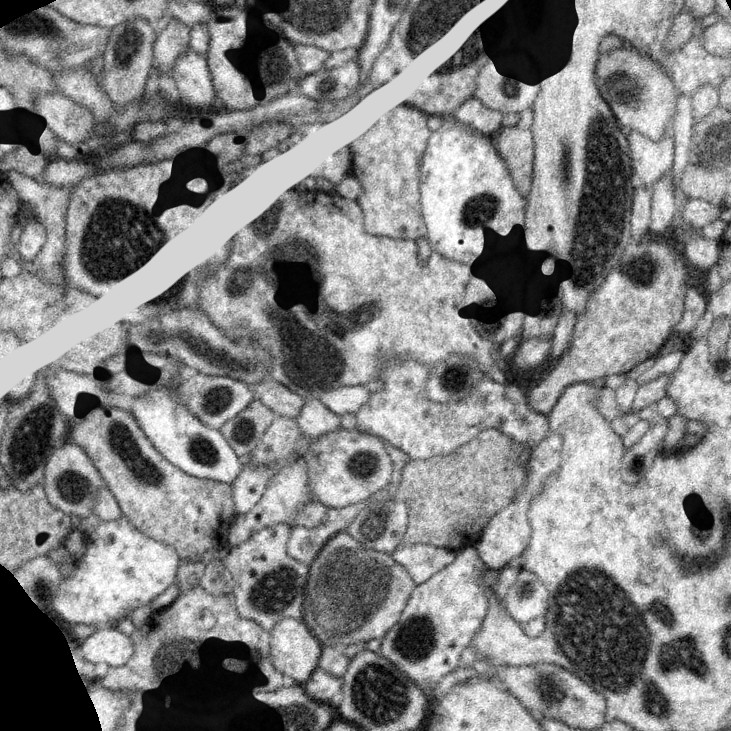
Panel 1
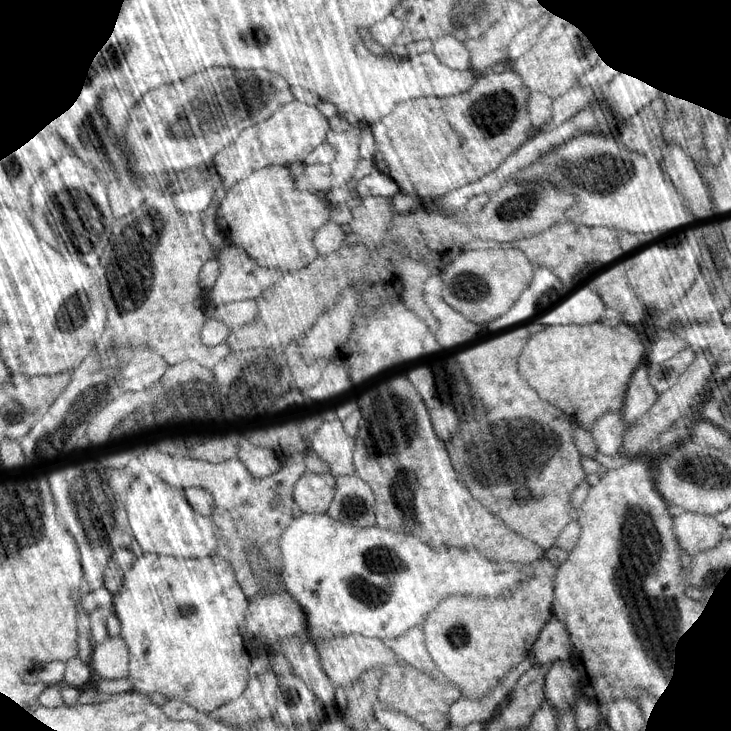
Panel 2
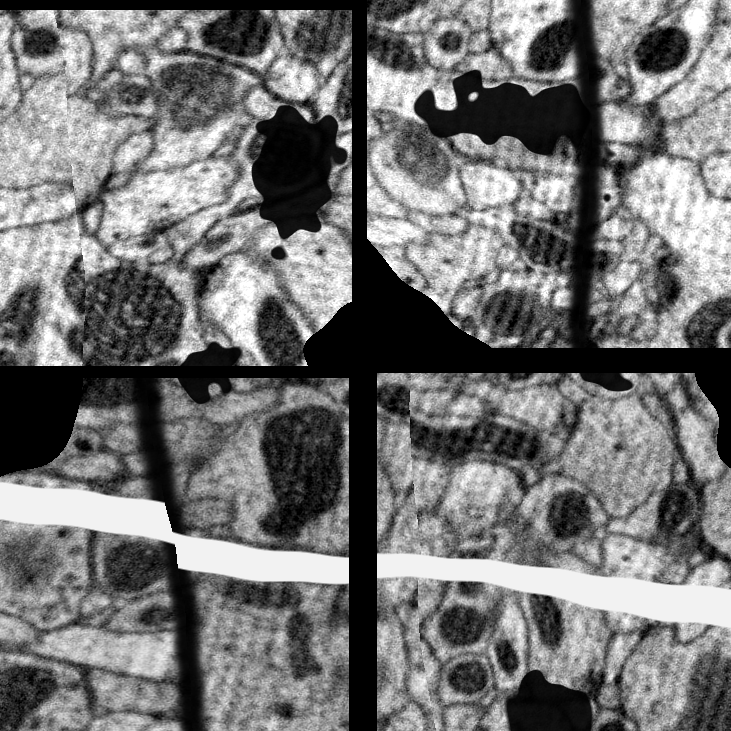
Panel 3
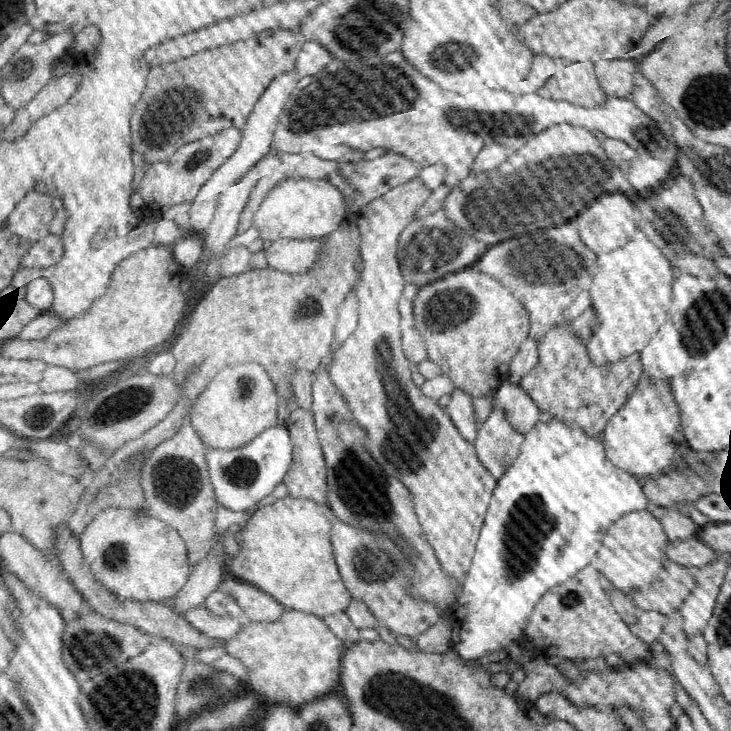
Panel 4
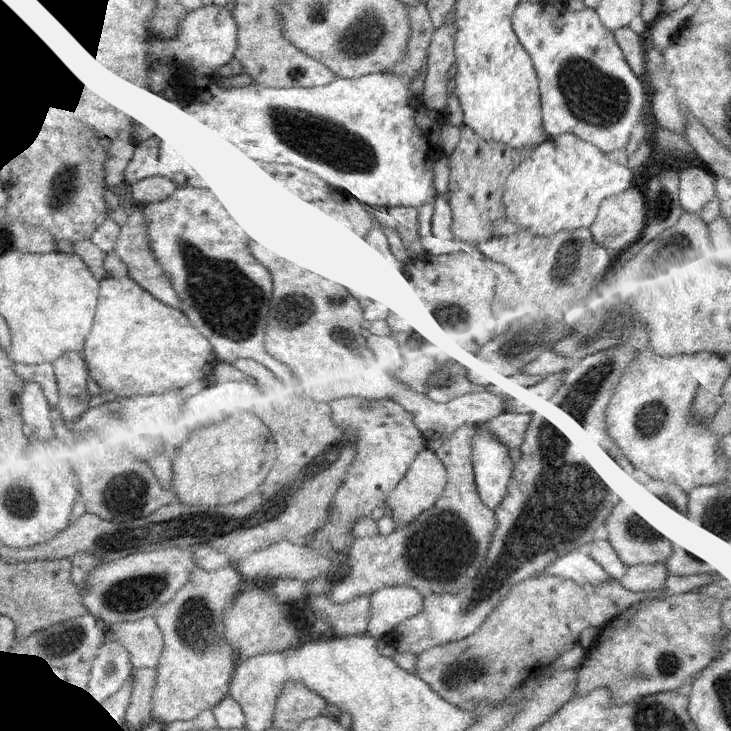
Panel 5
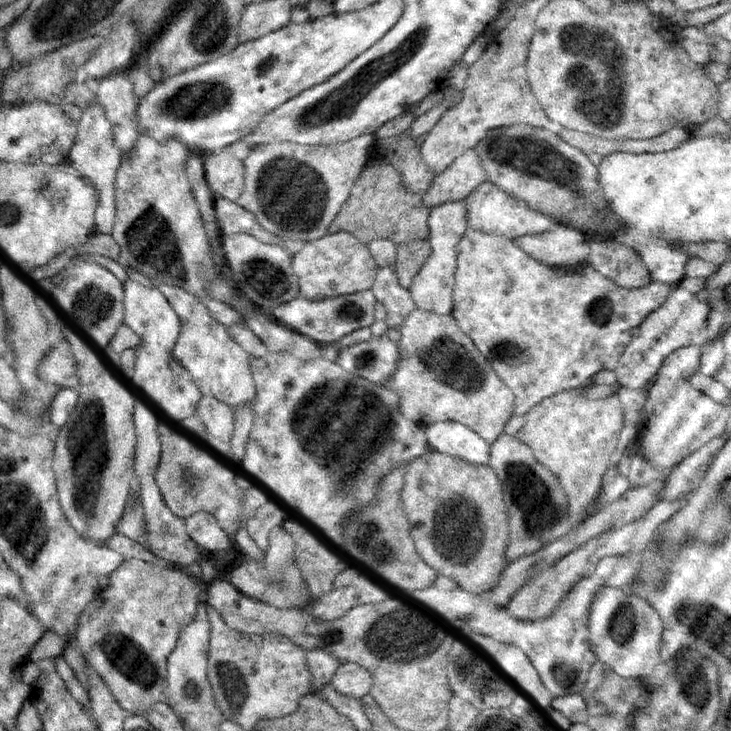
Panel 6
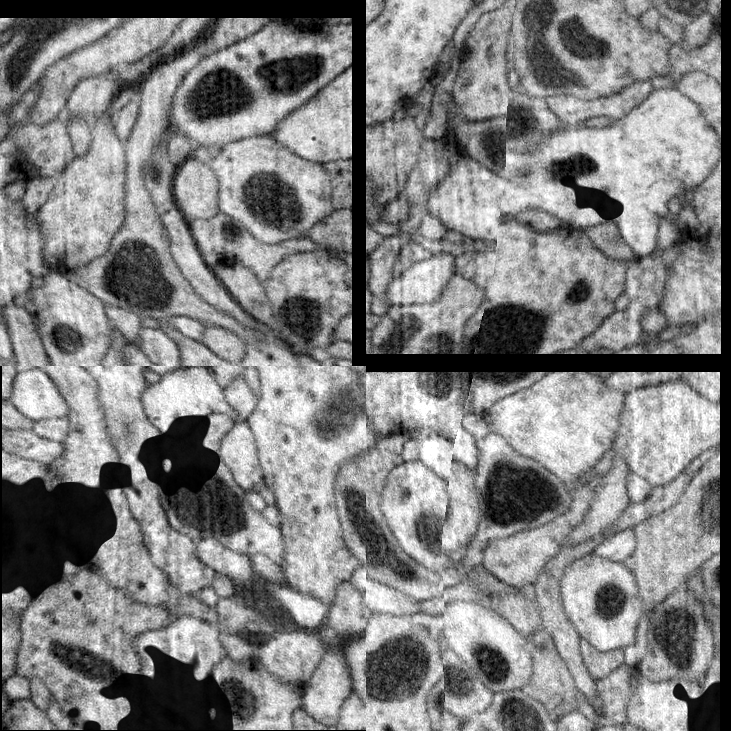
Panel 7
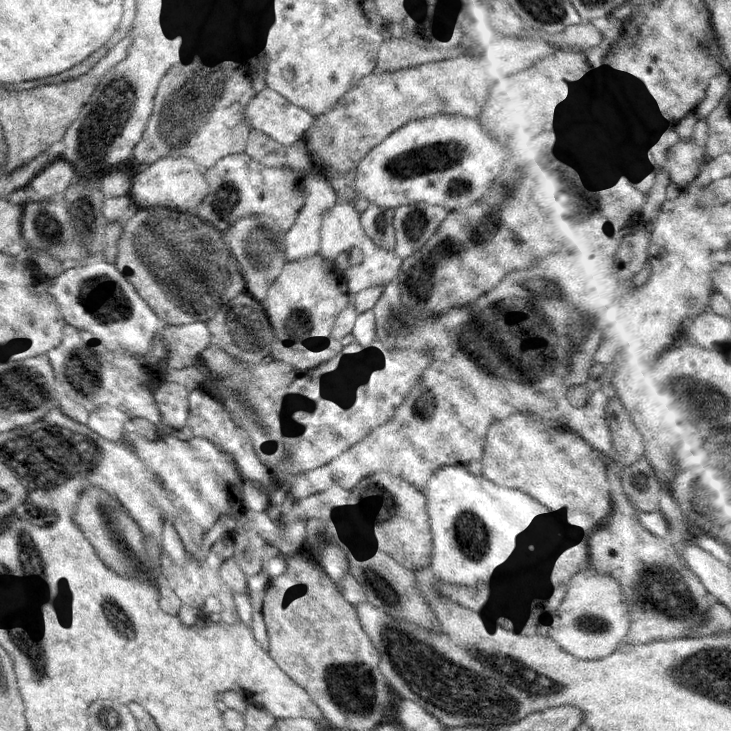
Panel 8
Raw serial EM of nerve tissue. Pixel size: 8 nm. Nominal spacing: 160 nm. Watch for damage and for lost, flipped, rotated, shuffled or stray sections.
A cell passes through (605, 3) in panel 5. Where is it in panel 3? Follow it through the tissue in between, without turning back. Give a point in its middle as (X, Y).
(707, 578)

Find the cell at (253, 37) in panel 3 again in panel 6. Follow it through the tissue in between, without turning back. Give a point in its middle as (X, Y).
(398, 150)

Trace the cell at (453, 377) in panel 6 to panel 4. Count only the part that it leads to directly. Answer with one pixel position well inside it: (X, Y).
(449, 489)

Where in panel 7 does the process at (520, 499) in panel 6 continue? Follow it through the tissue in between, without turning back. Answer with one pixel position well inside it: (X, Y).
(514, 491)

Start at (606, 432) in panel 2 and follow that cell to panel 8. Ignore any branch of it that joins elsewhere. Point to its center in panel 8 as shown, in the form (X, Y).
(512, 351)

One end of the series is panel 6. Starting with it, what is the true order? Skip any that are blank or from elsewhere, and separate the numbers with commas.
6, 7, 5, 4, 2, 8, 1, 3

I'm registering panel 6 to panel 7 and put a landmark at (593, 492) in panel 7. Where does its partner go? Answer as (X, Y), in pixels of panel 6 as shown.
(603, 496)

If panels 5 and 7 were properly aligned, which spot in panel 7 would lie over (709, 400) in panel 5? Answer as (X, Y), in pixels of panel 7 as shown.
(3, 305)

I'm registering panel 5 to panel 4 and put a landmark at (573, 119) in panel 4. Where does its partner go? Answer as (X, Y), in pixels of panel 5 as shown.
(692, 311)

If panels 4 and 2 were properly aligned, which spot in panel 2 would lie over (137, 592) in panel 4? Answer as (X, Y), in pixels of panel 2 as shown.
(697, 288)

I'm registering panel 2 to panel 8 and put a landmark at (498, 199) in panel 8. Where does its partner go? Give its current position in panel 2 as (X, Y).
(408, 565)

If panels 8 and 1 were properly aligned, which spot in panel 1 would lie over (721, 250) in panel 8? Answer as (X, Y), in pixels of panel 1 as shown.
(100, 65)

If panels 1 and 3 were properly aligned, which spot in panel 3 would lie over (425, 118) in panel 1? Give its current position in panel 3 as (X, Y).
(90, 694)

